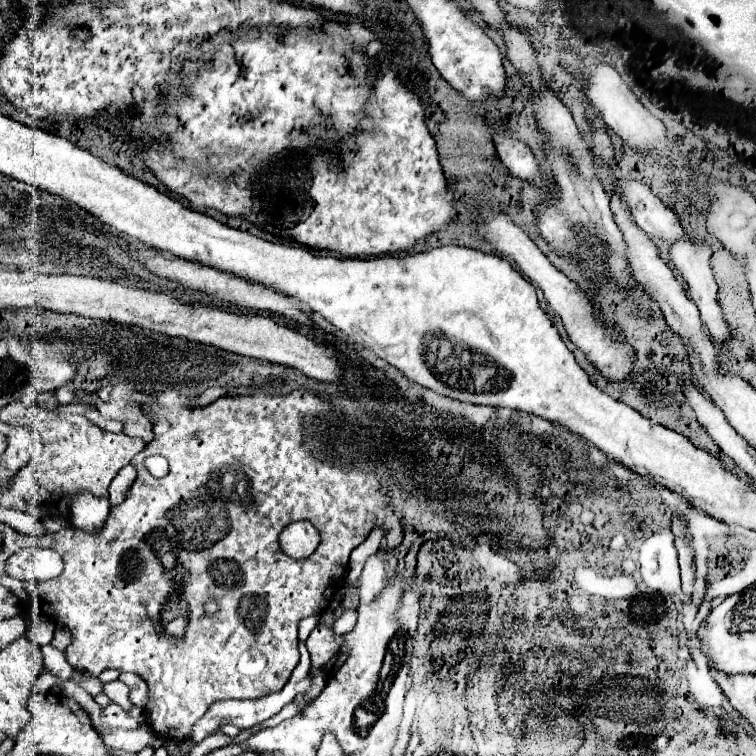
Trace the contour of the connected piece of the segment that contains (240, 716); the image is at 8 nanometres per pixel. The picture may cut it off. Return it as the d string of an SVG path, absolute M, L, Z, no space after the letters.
M300 644L300 662L298 662L298 666L294 668L294 672L292 672L288 684L286 684L280 692L270 694L270 696L264 696L264 698L258 698L258 700L222 700L222 702L212 704L210 710L192 726L190 736L186 736L186 740L202 742L206 736L218 732L218 730L220 730L222 726L226 726L226 724L232 724L232 726L238 726L240 730L244 730L244 728L252 728L252 726L256 726L256 724L260 724L260 722L272 718L272 716L278 714L288 702L292 702L292 698L296 696L296 684L298 684L300 680L308 678L308 674L310 674L310 654L308 654L306 646Z

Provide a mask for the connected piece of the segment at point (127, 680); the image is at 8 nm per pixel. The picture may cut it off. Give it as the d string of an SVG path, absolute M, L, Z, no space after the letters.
M122 672L120 680L126 686L130 686L130 700L136 706L146 706L146 702L148 702L148 684L138 674L130 674L130 672Z

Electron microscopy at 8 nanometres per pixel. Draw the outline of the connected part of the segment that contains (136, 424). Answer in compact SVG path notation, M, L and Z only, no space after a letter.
M96 398L94 404L96 404L98 412L104 414L106 418L122 420L124 422L124 432L128 432L132 436L144 438L146 442L150 442L154 438L152 424L146 418L146 414L142 414L142 410L140 410L140 406L136 402L130 402L130 400L102 402L100 398Z

